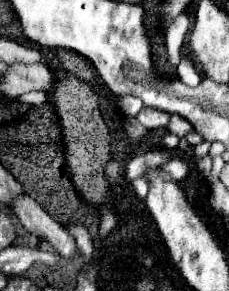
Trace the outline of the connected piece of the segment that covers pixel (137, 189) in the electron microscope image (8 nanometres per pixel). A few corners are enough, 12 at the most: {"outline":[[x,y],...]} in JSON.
{"outline":[[148,180],[132,182],[132,196],[144,200],[148,194]]}

